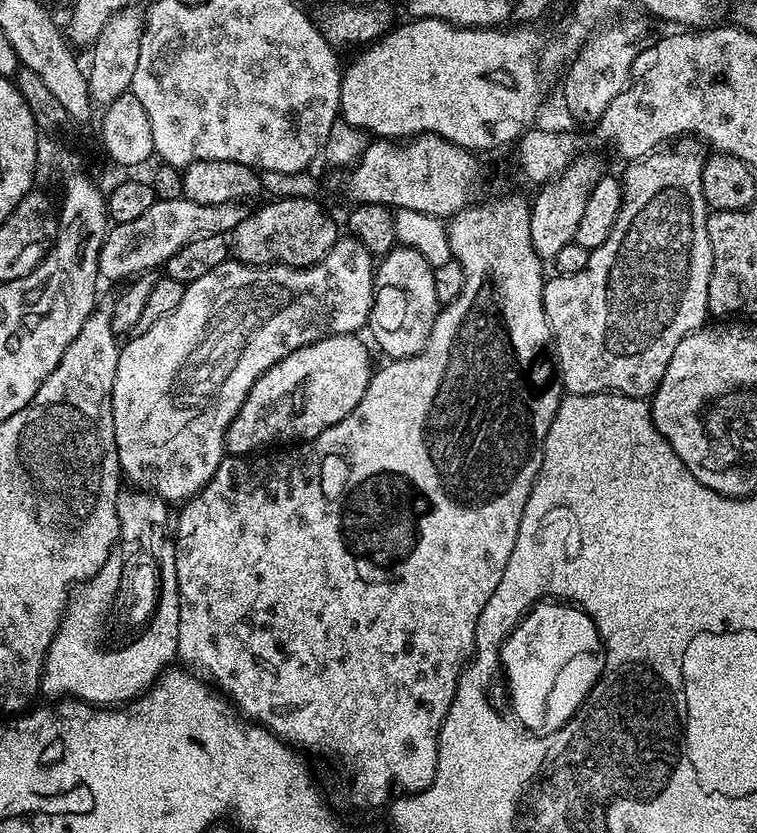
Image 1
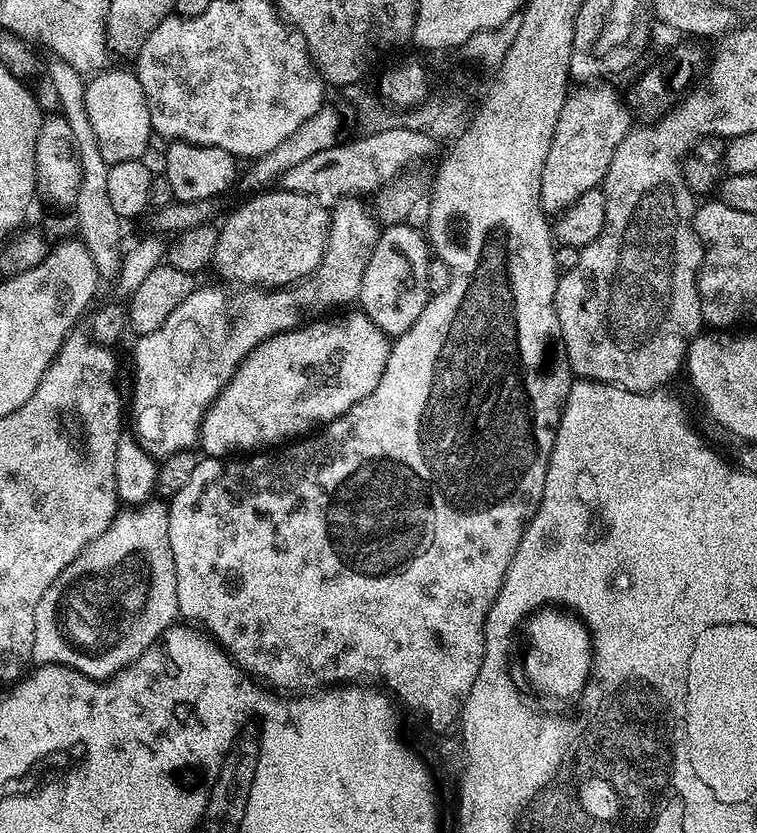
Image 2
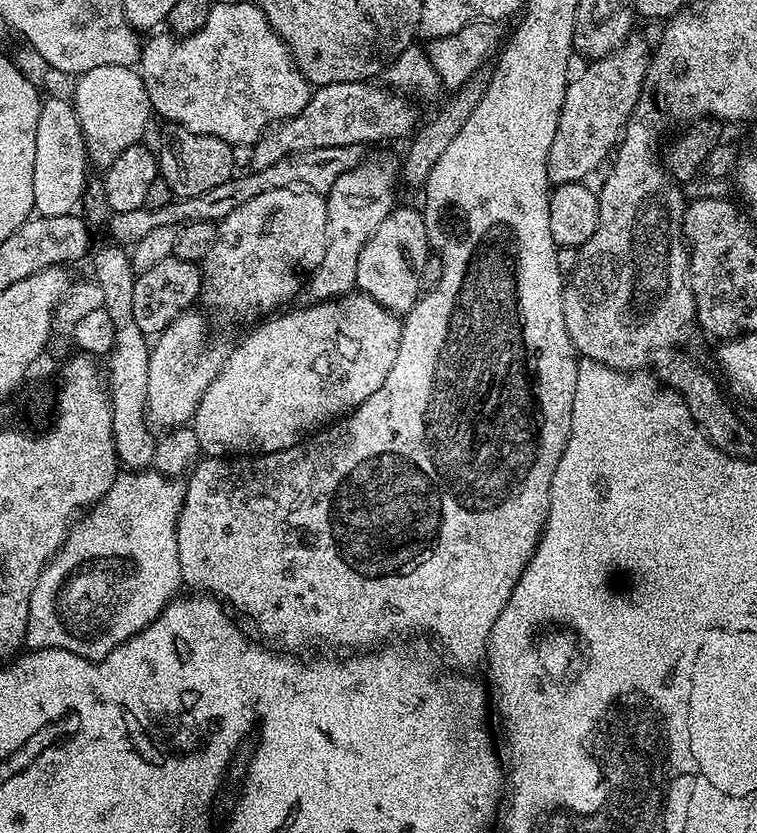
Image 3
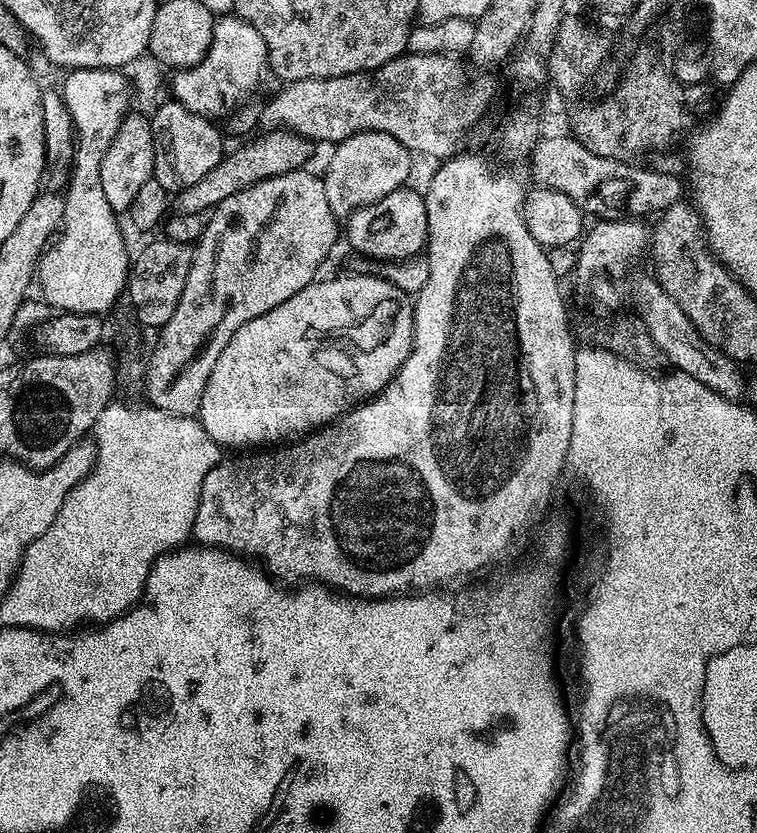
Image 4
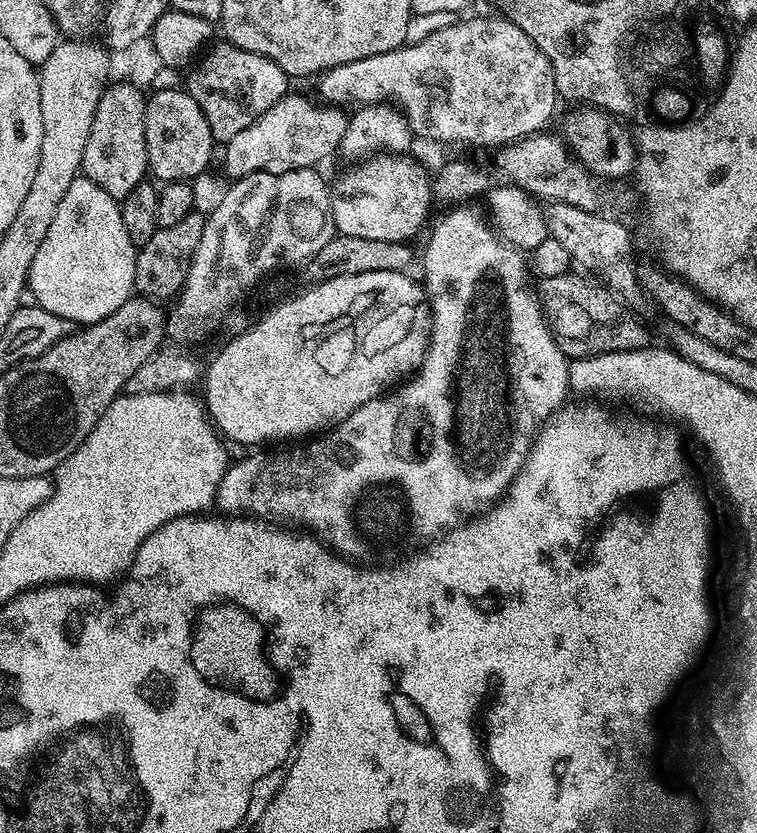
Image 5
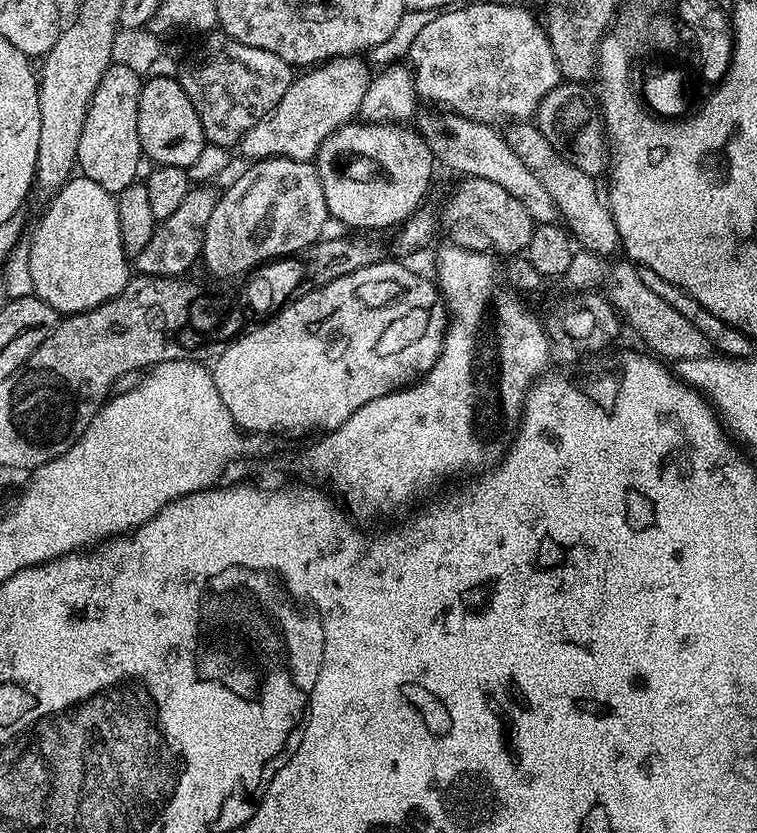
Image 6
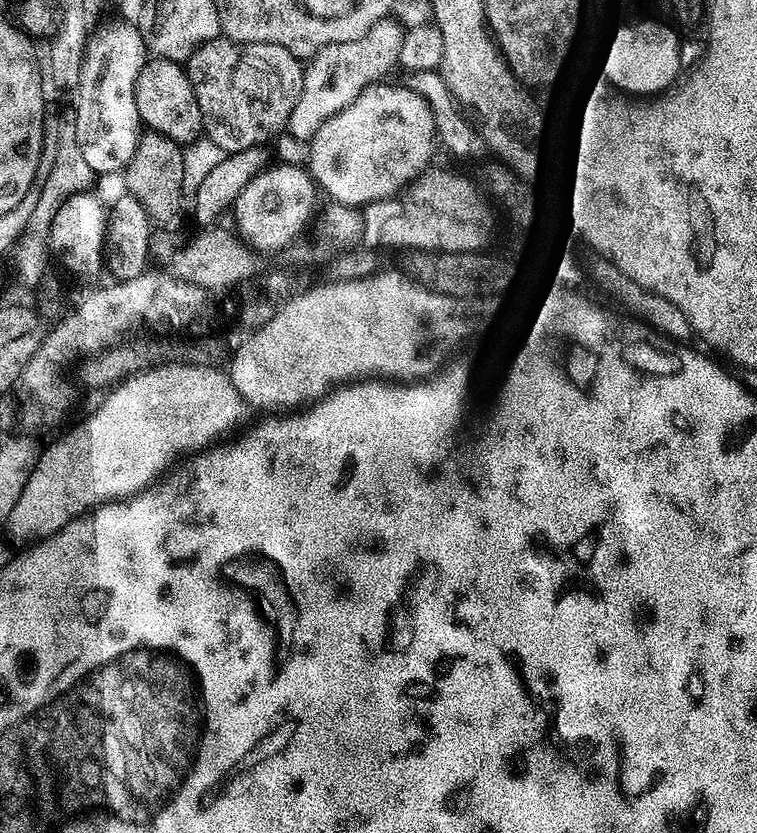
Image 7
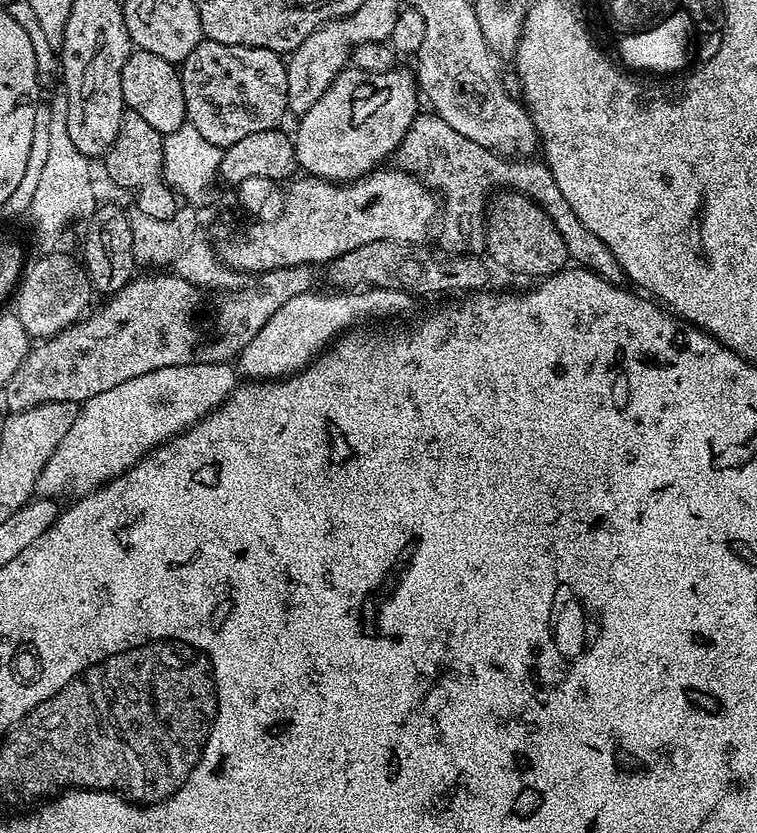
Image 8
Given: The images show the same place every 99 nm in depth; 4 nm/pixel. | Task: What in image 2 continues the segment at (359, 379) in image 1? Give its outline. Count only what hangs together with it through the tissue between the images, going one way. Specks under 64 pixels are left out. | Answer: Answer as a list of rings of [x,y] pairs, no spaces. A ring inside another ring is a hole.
[[[352,311],[356,312],[349,316],[313,320],[299,328],[280,332],[260,344],[240,364],[235,378],[208,408],[198,437],[199,445],[204,446],[203,455],[228,458],[233,454],[268,450],[332,423],[339,416],[344,416],[350,406],[362,402],[362,398],[366,398],[366,394],[378,386],[378,378],[382,378],[382,370],[386,370],[390,338],[363,311]]]

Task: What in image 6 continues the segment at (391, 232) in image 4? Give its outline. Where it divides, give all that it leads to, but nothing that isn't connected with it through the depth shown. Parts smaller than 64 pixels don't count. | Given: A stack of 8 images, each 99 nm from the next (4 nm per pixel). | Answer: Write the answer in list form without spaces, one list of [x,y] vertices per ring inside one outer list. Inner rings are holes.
[[[351,122],[330,134],[314,159],[329,217],[348,228],[389,230],[410,219],[422,208],[424,195],[432,184],[434,148],[427,143],[418,131],[400,122]]]

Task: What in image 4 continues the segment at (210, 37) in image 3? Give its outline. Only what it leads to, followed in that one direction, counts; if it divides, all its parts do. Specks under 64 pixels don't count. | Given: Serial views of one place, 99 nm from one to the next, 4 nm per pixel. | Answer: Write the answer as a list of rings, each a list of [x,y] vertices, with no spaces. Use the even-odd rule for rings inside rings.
[[[221,16],[213,26],[213,41],[205,57],[197,65],[173,71],[171,99],[199,116],[227,117],[241,107],[267,80],[270,80],[266,42],[254,26],[242,17]]]

